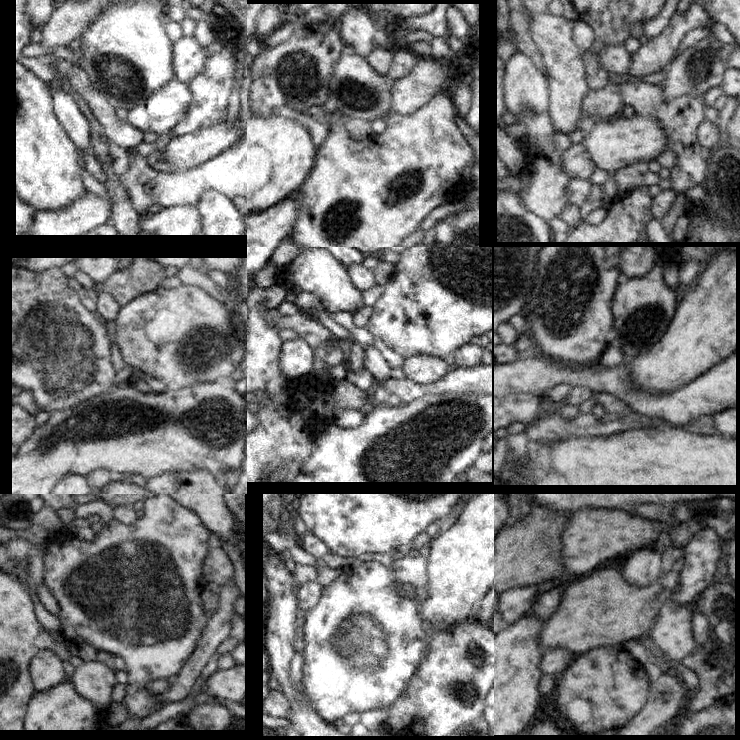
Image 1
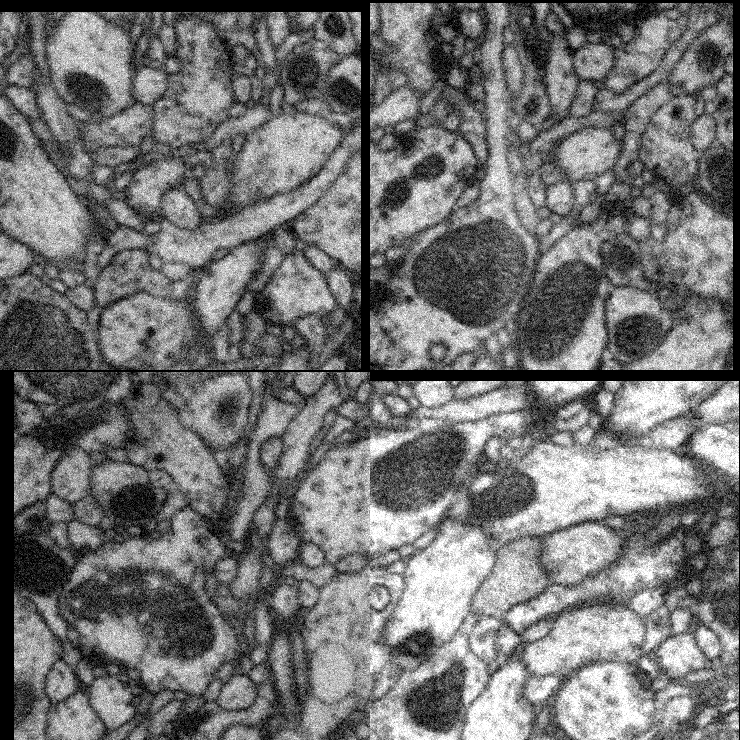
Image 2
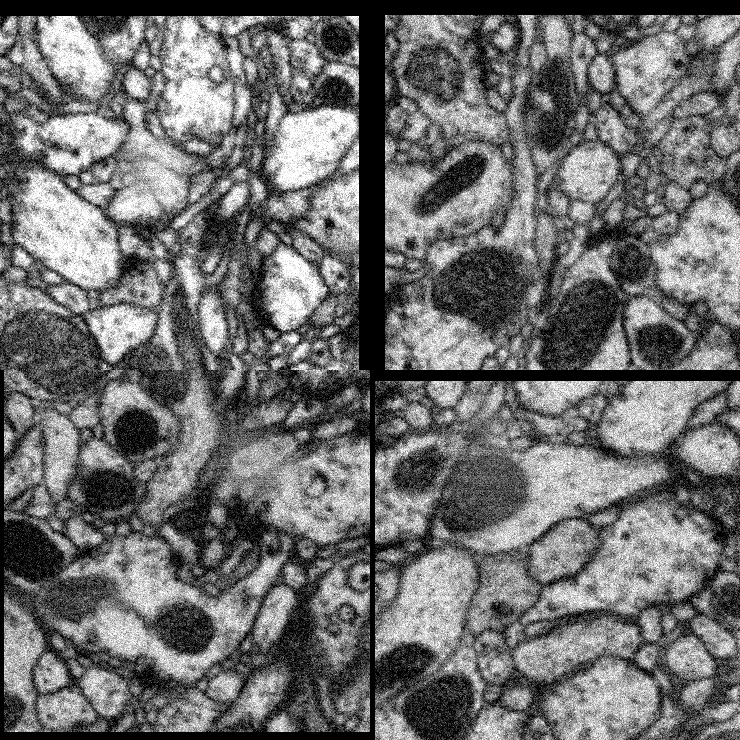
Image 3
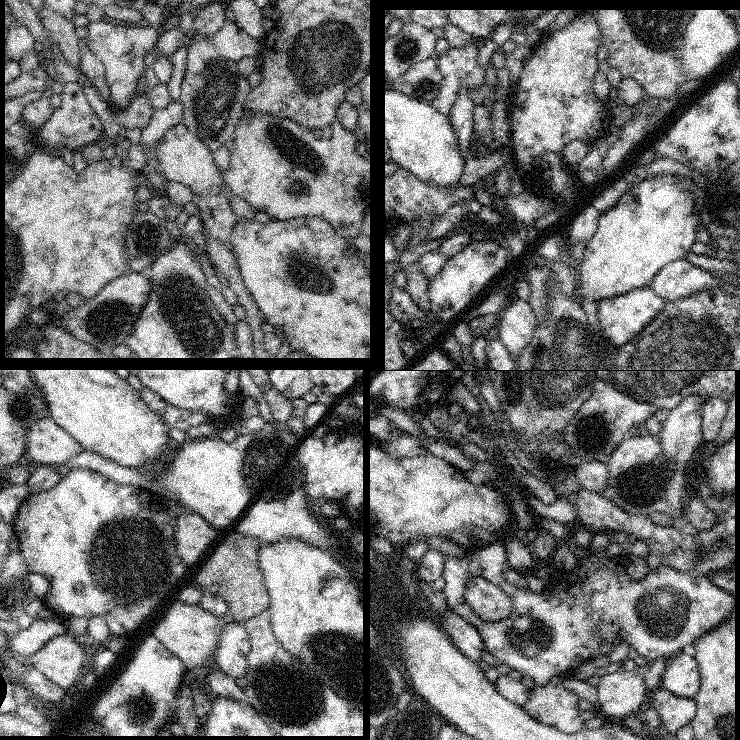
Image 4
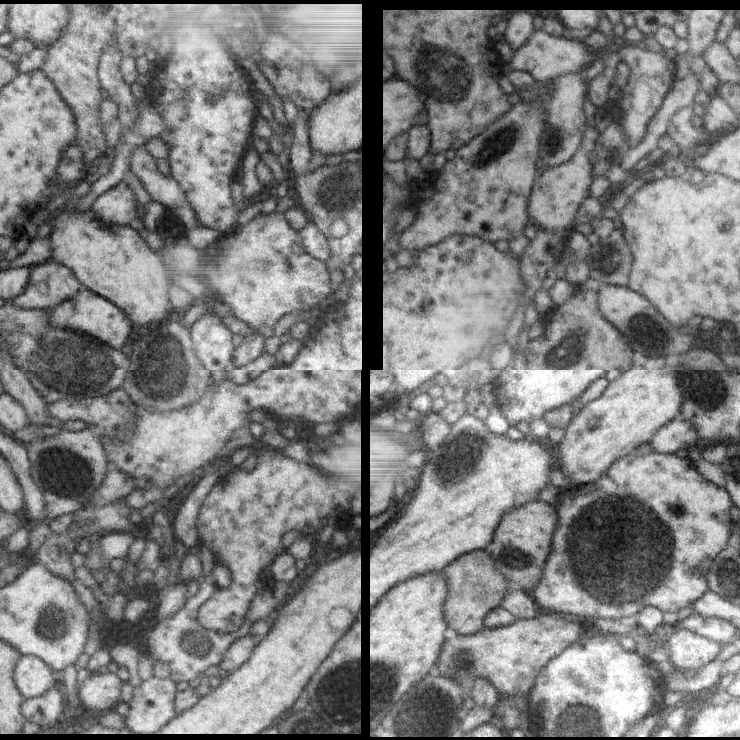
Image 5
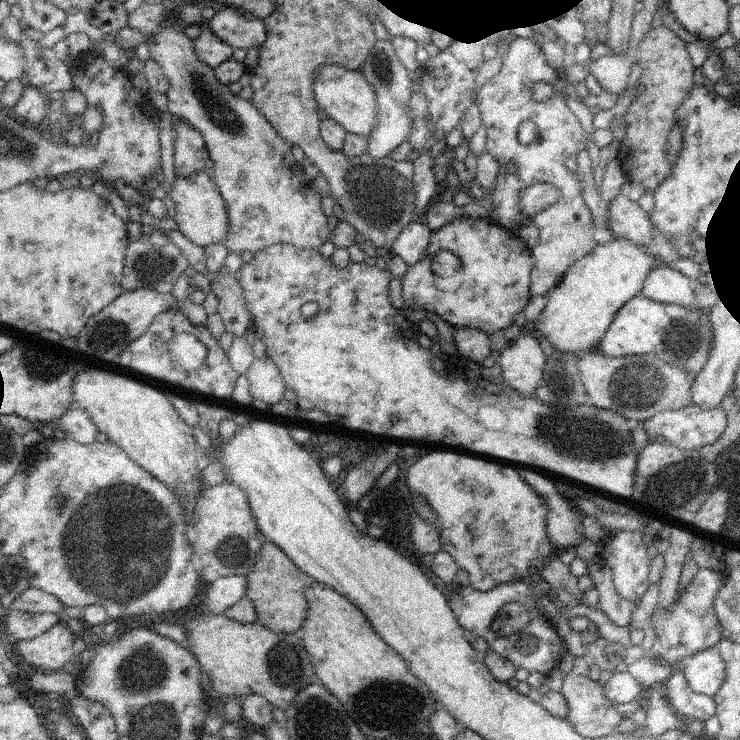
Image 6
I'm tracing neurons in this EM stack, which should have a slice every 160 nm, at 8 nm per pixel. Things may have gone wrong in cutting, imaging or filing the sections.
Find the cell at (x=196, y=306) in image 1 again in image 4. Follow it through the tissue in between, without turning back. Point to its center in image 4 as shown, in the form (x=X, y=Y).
(x=622, y=319)

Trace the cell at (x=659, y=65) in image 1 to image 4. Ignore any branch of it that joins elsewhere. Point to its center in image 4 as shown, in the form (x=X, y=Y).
(x=123, y=50)

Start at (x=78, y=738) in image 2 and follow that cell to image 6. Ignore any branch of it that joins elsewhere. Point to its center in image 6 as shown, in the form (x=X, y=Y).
(x=691, y=706)

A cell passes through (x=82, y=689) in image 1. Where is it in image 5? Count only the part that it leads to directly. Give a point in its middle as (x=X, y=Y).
(x=100, y=692)

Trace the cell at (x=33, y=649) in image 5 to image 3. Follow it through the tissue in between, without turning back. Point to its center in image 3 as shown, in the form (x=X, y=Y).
(x=185, y=632)

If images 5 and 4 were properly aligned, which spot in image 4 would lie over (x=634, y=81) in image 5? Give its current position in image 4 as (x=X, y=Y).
(x=126, y=62)

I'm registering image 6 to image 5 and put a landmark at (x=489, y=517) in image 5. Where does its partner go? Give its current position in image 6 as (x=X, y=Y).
(x=253, y=506)

